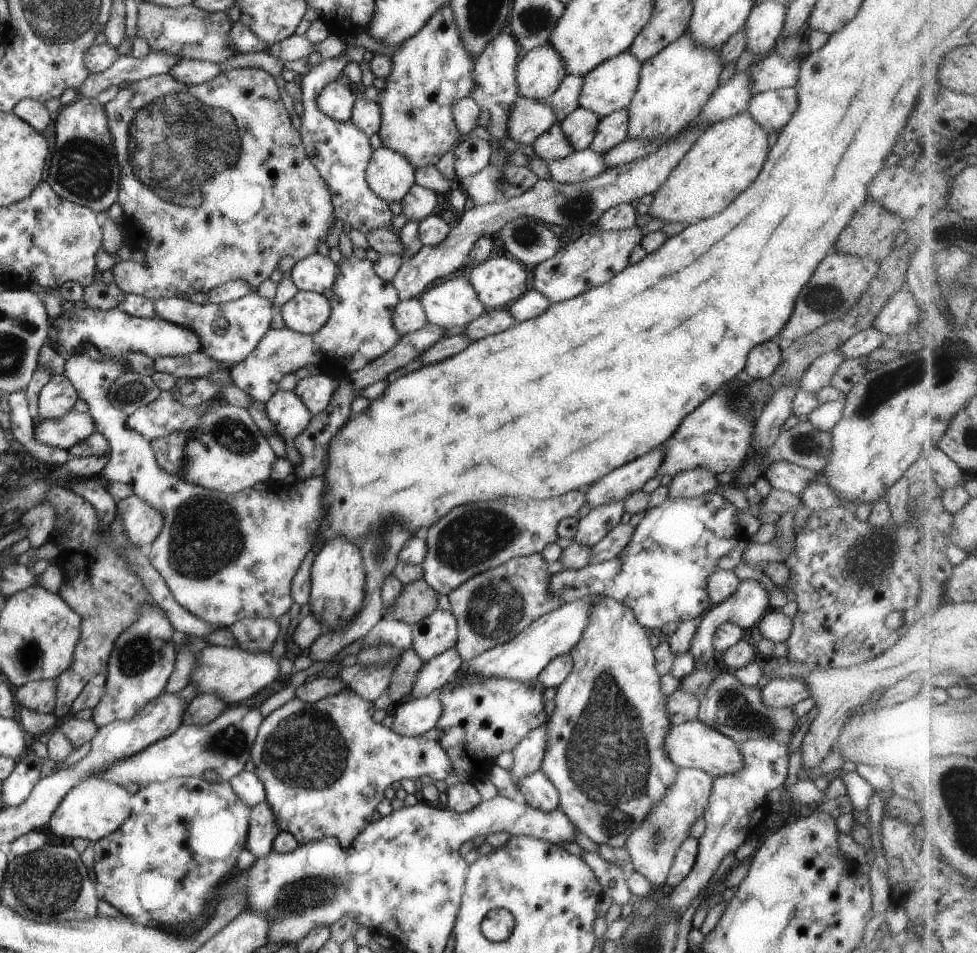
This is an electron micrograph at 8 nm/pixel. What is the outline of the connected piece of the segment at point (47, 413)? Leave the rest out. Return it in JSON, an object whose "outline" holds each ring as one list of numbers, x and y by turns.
{"outline":[[53,374,39,395,39,417,56,419,70,413,79,399,72,382,61,374]]}

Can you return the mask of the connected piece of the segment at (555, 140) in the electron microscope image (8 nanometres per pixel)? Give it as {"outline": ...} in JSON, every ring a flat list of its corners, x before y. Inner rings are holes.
{"outline":[[555,122,553,126,550,126,531,146,540,159,548,163,565,158,576,151,576,148,572,148,570,142,566,140,560,122]]}

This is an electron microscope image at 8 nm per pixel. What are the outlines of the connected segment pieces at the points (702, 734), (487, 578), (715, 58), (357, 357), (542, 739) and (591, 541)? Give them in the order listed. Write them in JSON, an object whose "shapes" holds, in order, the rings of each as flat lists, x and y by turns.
{"shapes":[[[697,718,674,724,670,732,664,736,664,750,668,758,678,767,700,768,708,772,712,778,716,779,722,774,732,774,742,768,742,756,740,756,740,743,722,734,718,730,711,728,700,722]],[[541,553,518,556,468,578,448,594,450,611,457,621,456,650,462,660,472,660,498,644,509,642,540,616,561,608,562,598,548,592,552,574]],[[684,32,680,39,642,63,637,92,627,107,630,112,628,138,648,138,648,140,666,138,666,136,674,136,678,130,682,130,686,124,690,124,700,114,700,110,706,106,706,102,719,86,720,74,724,67,720,54,722,54,720,47,704,48,700,42,692,40,692,36,688,32]],[[356,256,342,257,338,262,338,276,331,290,334,290,334,296,330,298,331,314,328,322,313,335,296,333,290,328,272,329,270,328,250,357,247,357,243,362,236,364,230,370,230,378,237,388,244,390,248,396,252,396,253,401,259,401,266,404,268,400,277,392,280,386,280,380,291,373,296,373,299,369,310,364,315,364,320,367,323,372,328,368,330,360,337,361,344,367,344,373,356,372,361,370,366,364,370,364,383,356,390,348,393,348,401,338,400,332,396,330,393,322,393,310,400,302,400,294,396,290,393,282,382,280,376,274,374,264,367,259,360,260]],[[550,715,546,716,546,722,538,728,532,728,516,746,514,746,514,763,510,769,512,782,518,785,520,780,530,776,532,772,540,770,544,754,546,754,546,734,548,734,548,722]],[[623,501,592,507,592,510,579,520,576,536,572,540,581,546,595,546,612,528,620,524,624,513]]]}

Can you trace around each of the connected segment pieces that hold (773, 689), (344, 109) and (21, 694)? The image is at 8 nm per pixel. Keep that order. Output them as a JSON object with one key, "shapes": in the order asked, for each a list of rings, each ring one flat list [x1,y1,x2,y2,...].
{"shapes":[[[777,678,760,690,760,698,768,708,790,708,810,697,806,682,798,678]],[[334,80,318,94,316,104,318,104,320,112,330,116,332,120,349,122,356,100,356,94,351,86]],[[55,679,34,680,16,690,19,707,43,714,53,714,58,690]]]}

